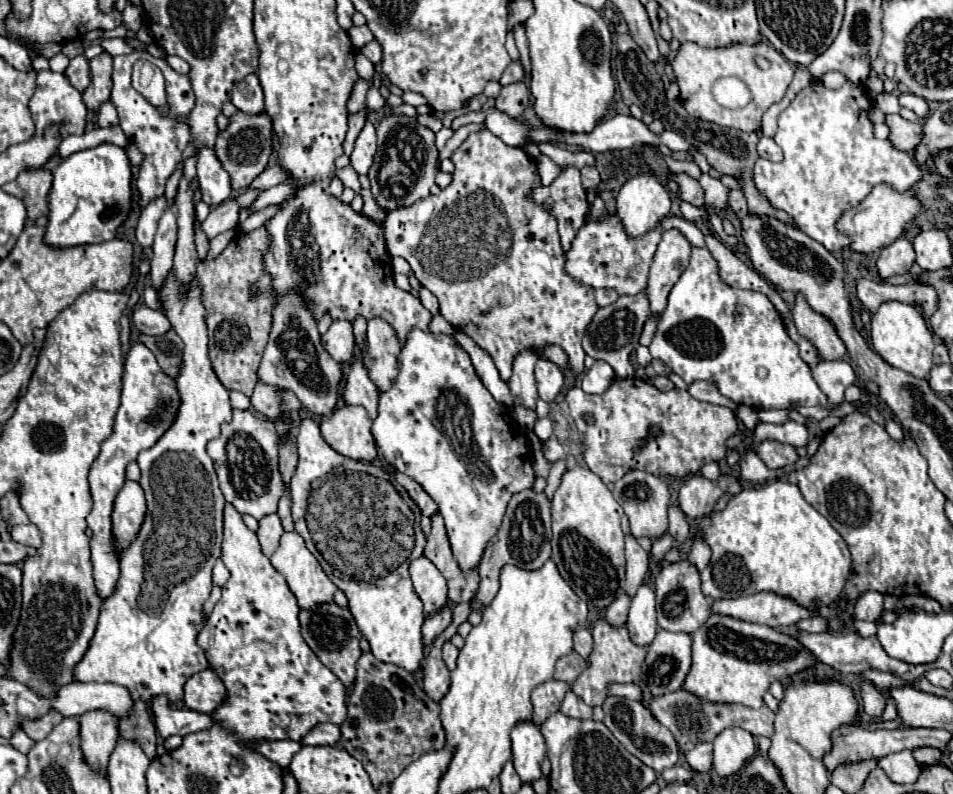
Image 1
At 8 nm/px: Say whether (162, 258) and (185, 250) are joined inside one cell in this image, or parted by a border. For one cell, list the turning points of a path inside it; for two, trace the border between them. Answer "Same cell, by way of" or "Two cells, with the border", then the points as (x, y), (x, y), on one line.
Two cells, with the border (173, 270), (174, 254), (178, 239), (178, 204), (174, 202)

